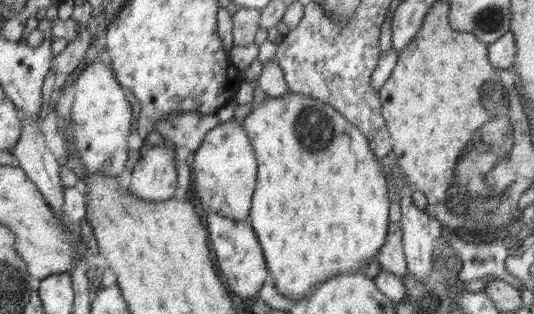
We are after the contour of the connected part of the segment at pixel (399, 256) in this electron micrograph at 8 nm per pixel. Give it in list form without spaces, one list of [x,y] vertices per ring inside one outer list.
[[[389,223],[387,236],[380,251],[376,254],[380,268],[403,278],[408,273],[400,223]]]

